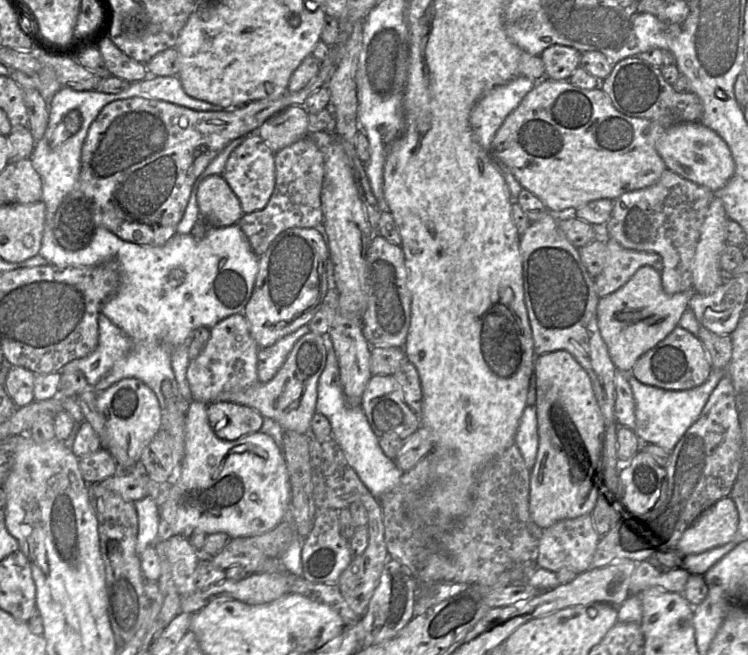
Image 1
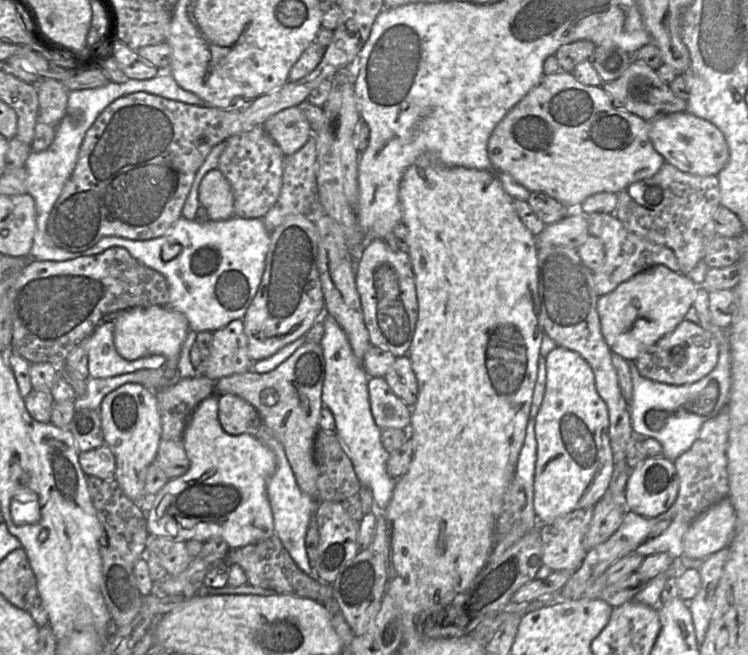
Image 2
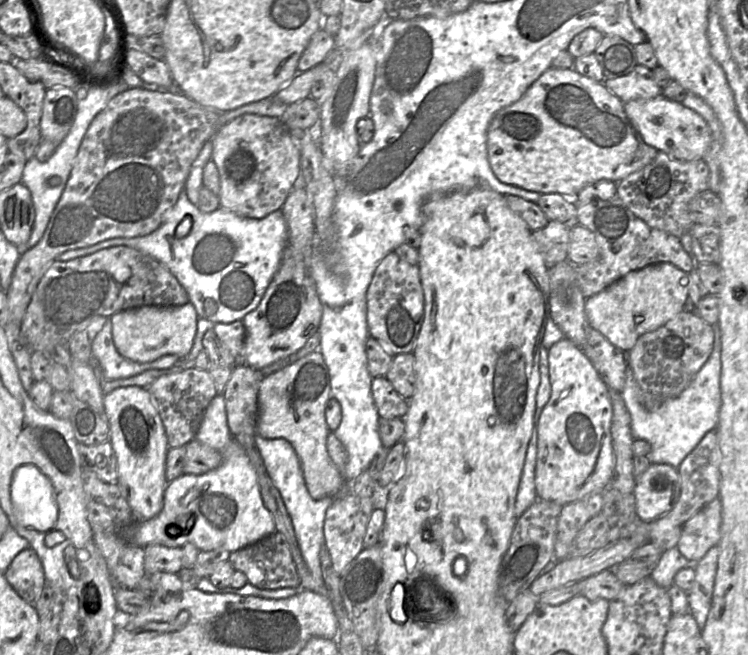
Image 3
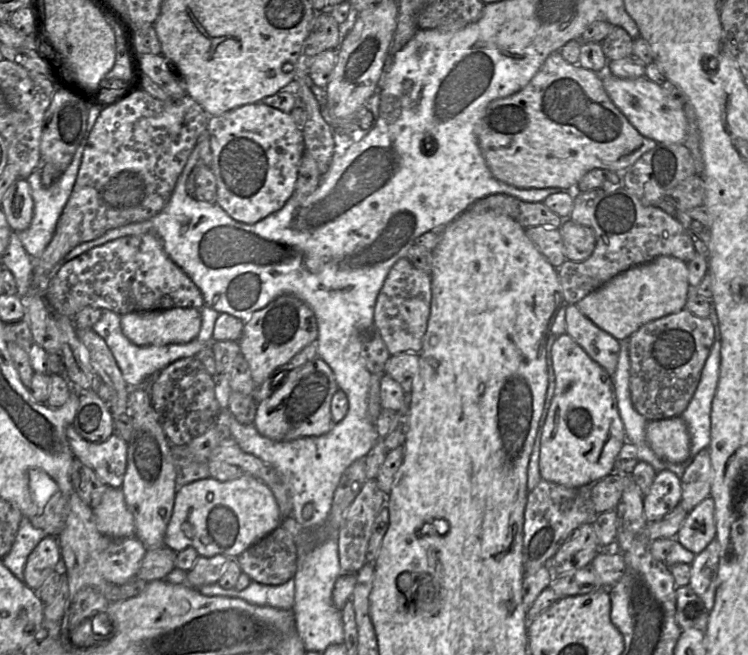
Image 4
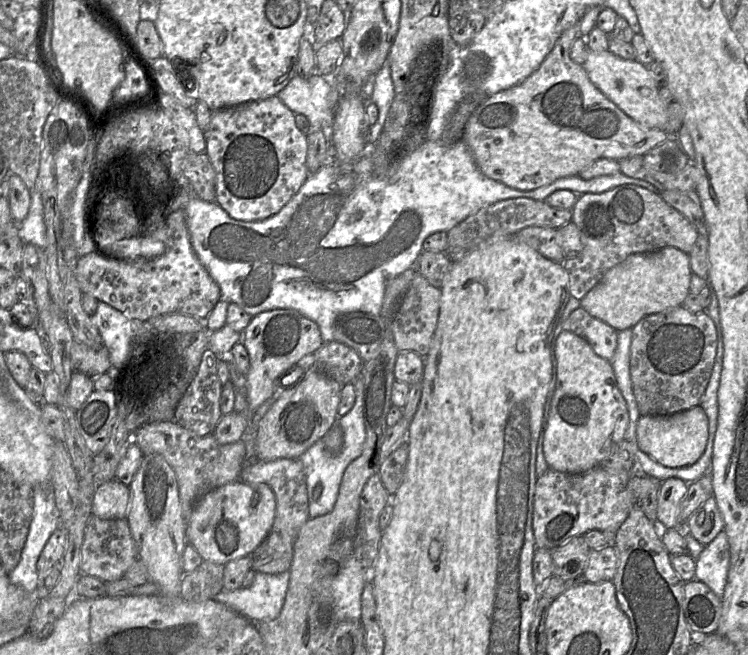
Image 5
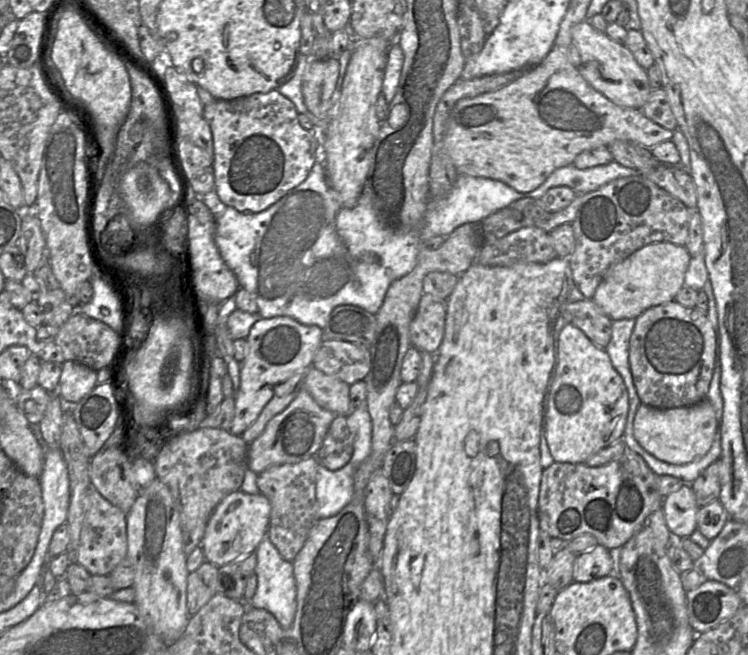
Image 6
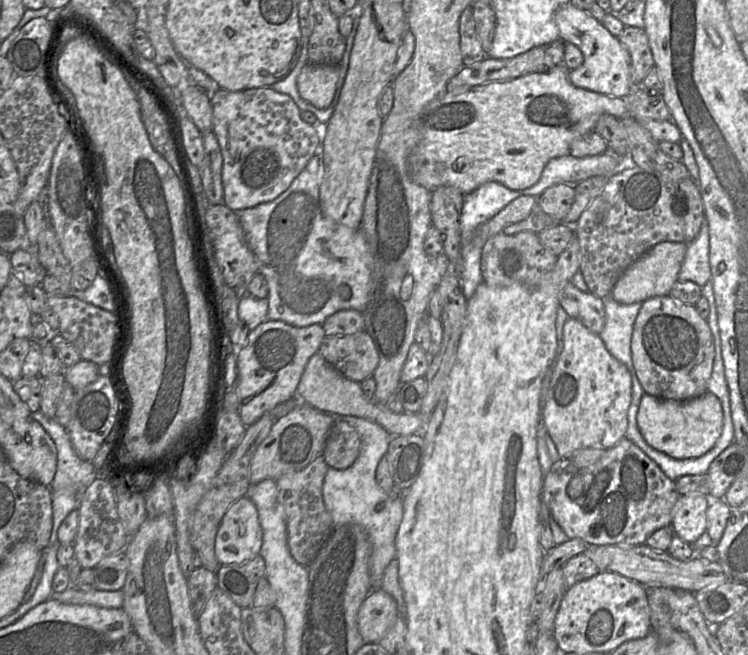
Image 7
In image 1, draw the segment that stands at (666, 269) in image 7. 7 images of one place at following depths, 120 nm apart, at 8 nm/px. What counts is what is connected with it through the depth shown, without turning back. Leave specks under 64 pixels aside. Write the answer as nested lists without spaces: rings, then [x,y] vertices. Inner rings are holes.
[[[643,266],[624,286],[599,299],[597,317],[600,333],[618,371],[631,372],[643,354],[674,330],[688,308],[690,296],[691,291],[667,294],[662,287],[661,273],[650,266]]]

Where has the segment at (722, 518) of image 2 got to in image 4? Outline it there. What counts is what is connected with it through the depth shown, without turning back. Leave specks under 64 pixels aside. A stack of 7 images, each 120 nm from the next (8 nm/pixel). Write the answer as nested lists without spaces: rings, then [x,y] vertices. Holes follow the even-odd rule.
[[[712,496],[705,498],[690,511],[677,533],[677,541],[695,555],[702,552],[716,538],[715,502]]]

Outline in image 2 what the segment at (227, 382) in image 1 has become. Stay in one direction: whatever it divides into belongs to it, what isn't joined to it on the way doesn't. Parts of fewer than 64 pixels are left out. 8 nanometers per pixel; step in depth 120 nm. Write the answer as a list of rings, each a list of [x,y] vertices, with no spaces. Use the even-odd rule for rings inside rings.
[[[236,319],[213,332],[211,353],[196,370],[198,375],[217,382],[223,377],[245,373],[252,365],[243,319]]]

